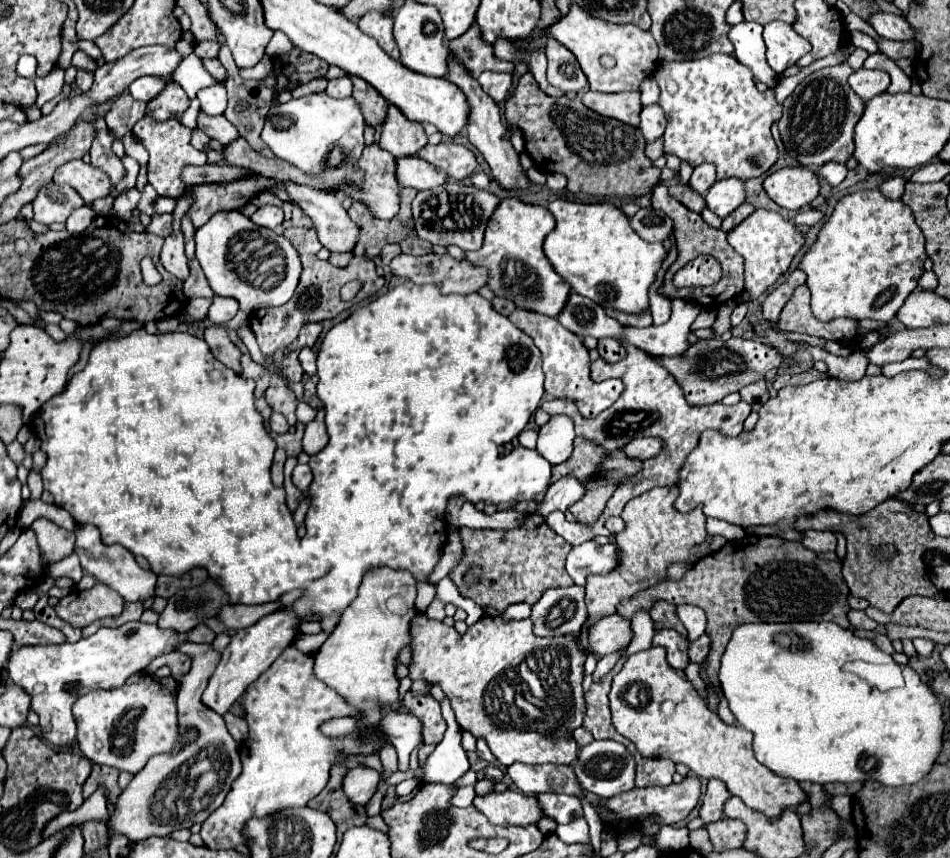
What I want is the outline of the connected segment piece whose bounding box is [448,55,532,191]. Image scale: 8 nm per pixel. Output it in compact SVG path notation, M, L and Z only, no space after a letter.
M450 55L450 61L448 61L448 79L452 83L456 83L466 95L468 95L468 101L472 105L472 119L468 121L468 139L470 143L484 155L486 163L490 165L490 171L492 171L492 179L502 187L502 189L530 189L530 179L526 177L526 171L524 167L520 165L520 159L518 159L518 153L516 149L512 147L510 143L510 133L508 133L508 127L502 125L500 121L500 109L498 105L492 101L490 95L486 95L480 87L480 83L476 79L472 79L472 75L468 75L468 71L464 71L464 67L460 67L460 63L454 63L452 55Z

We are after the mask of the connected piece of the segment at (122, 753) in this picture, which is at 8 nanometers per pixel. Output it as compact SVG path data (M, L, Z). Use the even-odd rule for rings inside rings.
M146 677L112 691L90 691L72 705L72 713L78 725L76 739L80 751L98 765L138 773L150 757L180 747L180 733L176 727L176 681L172 677Z

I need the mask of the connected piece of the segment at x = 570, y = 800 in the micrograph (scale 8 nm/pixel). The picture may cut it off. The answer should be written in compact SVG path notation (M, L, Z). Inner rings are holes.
M542 793L542 795L536 795L536 799L542 813L546 817L552 817L556 823L570 823L574 817L582 815L582 803L572 795Z

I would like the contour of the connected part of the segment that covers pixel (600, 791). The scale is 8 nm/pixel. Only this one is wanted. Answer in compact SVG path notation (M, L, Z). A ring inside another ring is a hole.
M592 741L584 747L580 747L580 753L578 753L578 759L574 761L574 773L578 777L578 783L602 797L602 799L608 799L608 797L616 797L620 793L626 793L626 791L632 791L636 787L634 783L634 777L636 777L636 763L634 763L634 755L618 741Z

